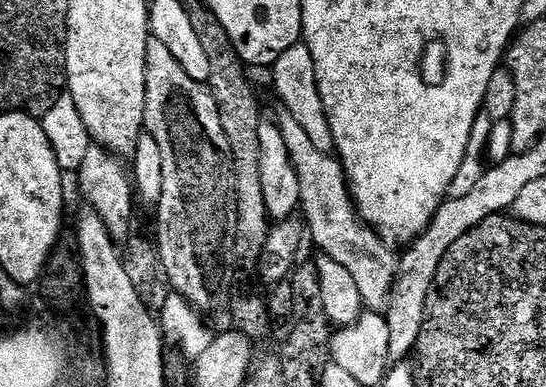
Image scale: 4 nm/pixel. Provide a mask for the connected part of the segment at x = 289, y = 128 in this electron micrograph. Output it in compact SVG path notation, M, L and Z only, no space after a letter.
M283 112L280 115L277 129L293 164L293 172L297 172L297 180L301 186L299 210L306 223L310 241L315 241L319 254L337 260L337 264L341 264L349 272L349 276L353 276L357 292L361 292L361 300L368 311L386 311L399 268L396 251L360 218L338 157L317 152L313 140L309 140L309 136L302 131L301 124L297 124L291 114Z

